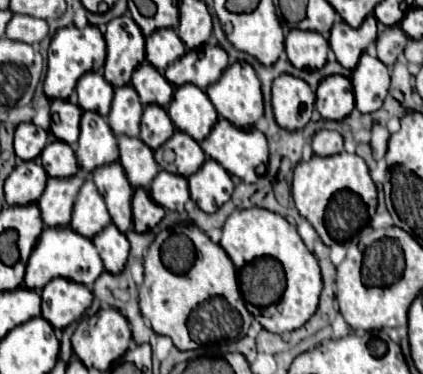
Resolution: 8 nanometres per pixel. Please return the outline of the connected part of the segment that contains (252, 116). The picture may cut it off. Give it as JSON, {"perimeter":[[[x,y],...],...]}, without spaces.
{"perimeter":[[[245,61],[231,63],[221,79],[207,87],[207,95],[217,113],[237,127],[251,127],[263,115],[261,81]]]}

